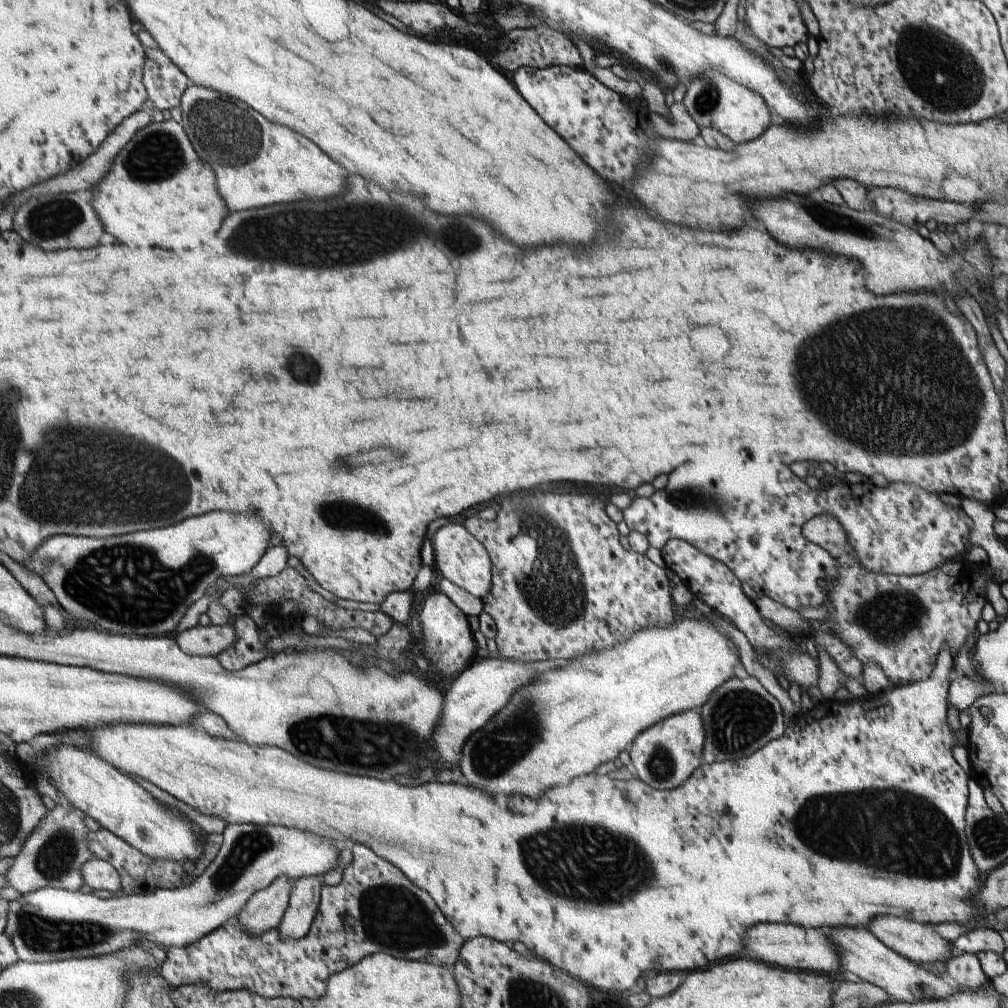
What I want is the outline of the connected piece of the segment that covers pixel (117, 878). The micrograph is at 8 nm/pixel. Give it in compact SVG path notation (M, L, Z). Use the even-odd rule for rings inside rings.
M98 857L88 859L81 866L81 875L84 882L94 891L110 891L113 893L121 890L121 876L109 862Z

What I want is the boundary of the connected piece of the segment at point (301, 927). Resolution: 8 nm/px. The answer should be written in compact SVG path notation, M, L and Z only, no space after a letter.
M321 875L300 877L296 880L289 906L278 926L283 935L298 940L308 934L321 902L323 886Z

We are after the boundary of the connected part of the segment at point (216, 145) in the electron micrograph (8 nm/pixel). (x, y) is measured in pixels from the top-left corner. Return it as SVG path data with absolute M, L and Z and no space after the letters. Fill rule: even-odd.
M191 85L181 97L182 123L198 156L210 163L229 210L241 211L268 204L332 198L346 190L348 172L330 160L314 142L284 124L268 122L236 96Z

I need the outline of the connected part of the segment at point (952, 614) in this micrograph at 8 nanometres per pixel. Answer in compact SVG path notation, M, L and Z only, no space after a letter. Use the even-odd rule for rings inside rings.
M821 514L821 515L816 515L815 517L812 517L808 522L805 522L802 525L801 532L807 538L808 541L813 542L814 544L817 544L818 546L821 546L822 548L825 548L826 550L828 550L828 552L835 558L835 561L837 562L837 567L839 568L839 570L841 572L841 574L839 575L839 577L837 579L833 579L830 583L827 583L826 586L824 586L824 588L827 592L827 595L829 596L826 603L830 602L832 604L832 606L834 606L834 612L832 614L832 618L830 620L824 620L824 621L830 622L830 624L832 626L832 630L833 630L832 635L836 635L840 640L843 640L847 645L850 645L853 648L853 651L856 653L856 656L863 662L863 664L866 664L868 661L872 661L872 660L874 662L877 662L882 667L884 674L887 676L887 678L890 682L890 686L900 686L901 682L914 683L916 681L925 681L931 675L931 672L933 671L933 668L934 668L934 664L936 663L937 654L941 651L941 648L944 645L946 645L949 648L949 651L951 652L951 654L954 654L954 653L958 652L958 650L960 650L960 648L962 648L962 646L965 646L965 644L969 640L969 636L972 633L976 632L977 624L981 620L982 608L984 608L984 604L986 604L986 602L988 602L988 599L986 598L986 594L985 594L985 587L984 587L985 582L987 582L987 581L994 582L994 580L995 580L993 578L994 569L992 569L990 566L988 566L988 565L979 566L979 568L980 568L979 573L976 572L975 569L963 568L962 571L959 573L959 575L957 575L956 577L946 575L940 568L931 570L930 572L925 572L924 574L921 574L921 575L912 575L909 577L904 576L904 575L888 575L886 573L873 573L873 572L870 572L869 570L866 570L857 561L857 559L855 558L855 551L851 548L851 546L848 544L848 541L846 540L846 535L845 535L845 532L843 531L842 525L832 515Z

